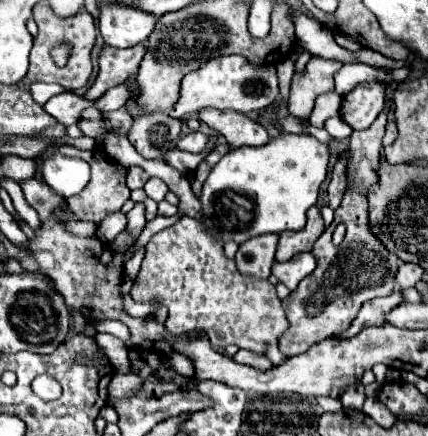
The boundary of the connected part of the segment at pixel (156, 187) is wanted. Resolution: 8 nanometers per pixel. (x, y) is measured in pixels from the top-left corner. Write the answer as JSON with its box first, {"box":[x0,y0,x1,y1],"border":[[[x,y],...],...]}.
{"box":[143,177,169,203],"border":[[[153,177],[149,183],[145,183],[143,189],[145,189],[145,193],[147,193],[151,199],[155,199],[157,203],[163,201],[165,195],[167,195],[167,191],[169,191],[169,187],[167,187],[161,179],[155,179],[155,177]]]}

